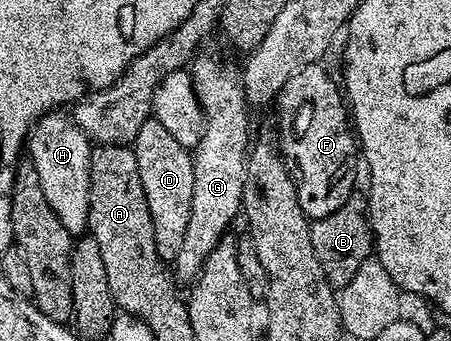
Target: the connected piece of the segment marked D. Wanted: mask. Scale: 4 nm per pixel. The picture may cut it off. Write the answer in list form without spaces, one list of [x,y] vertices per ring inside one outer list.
[[[154,119],[141,123],[133,142],[137,171],[141,171],[141,187],[145,187],[145,199],[149,203],[149,215],[153,219],[153,239],[157,255],[164,262],[174,262],[181,242],[185,240],[185,227],[189,227],[189,207],[193,207],[193,157],[169,130]]]

